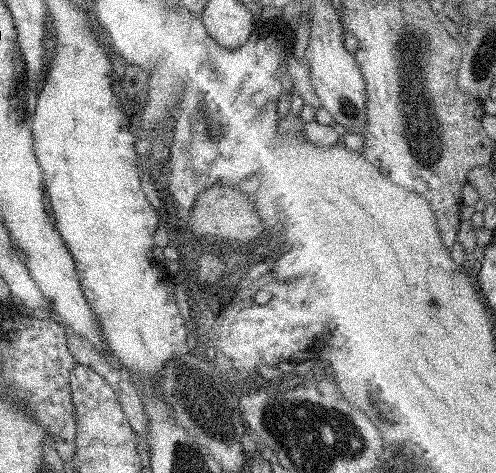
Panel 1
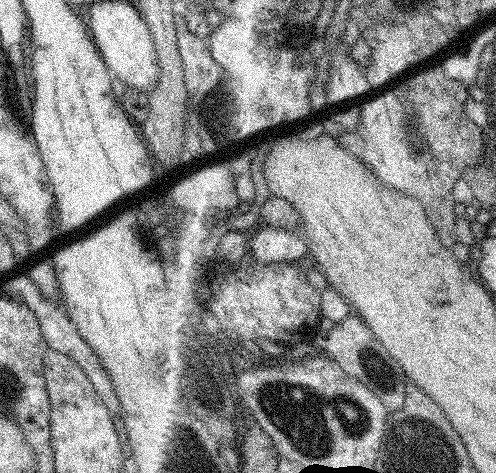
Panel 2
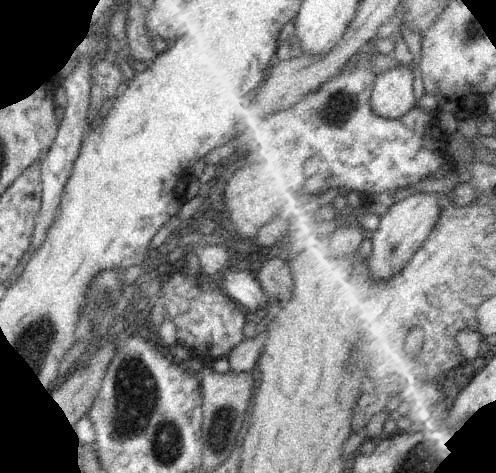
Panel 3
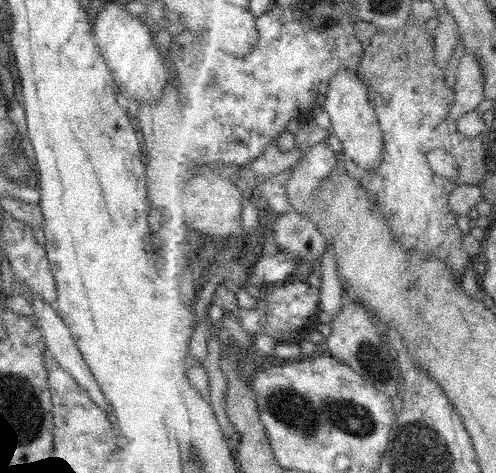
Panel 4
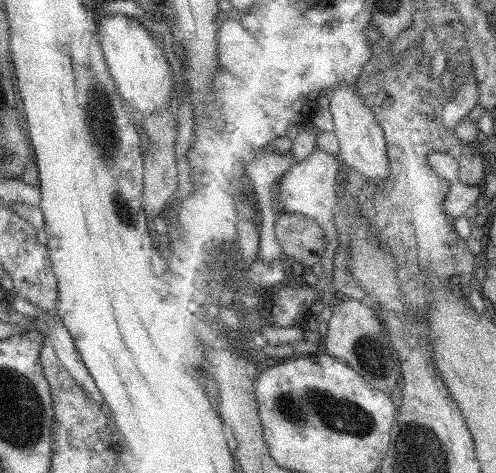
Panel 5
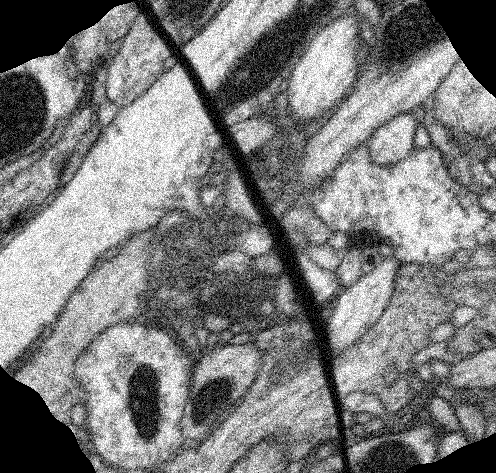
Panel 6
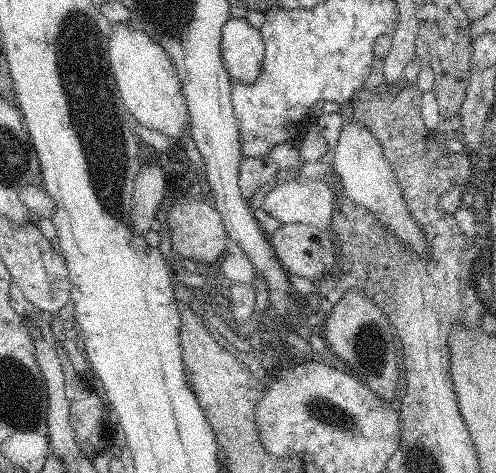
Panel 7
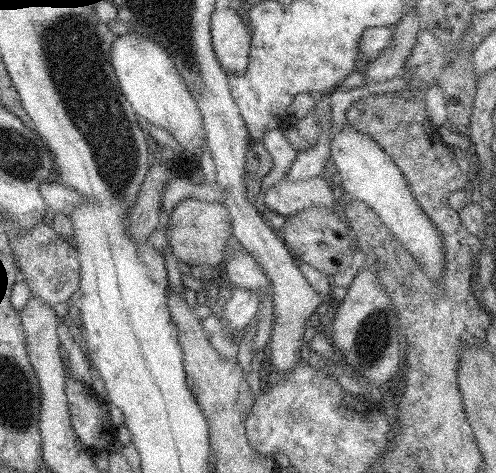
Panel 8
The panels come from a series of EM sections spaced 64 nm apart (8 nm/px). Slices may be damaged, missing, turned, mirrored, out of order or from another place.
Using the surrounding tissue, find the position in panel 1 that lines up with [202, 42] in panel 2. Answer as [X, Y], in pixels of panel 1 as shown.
[196, 15]

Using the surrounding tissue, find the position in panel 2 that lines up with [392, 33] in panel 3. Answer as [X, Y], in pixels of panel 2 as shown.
[189, 15]

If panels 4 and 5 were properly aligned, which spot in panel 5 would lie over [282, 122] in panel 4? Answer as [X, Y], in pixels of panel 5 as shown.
[281, 123]

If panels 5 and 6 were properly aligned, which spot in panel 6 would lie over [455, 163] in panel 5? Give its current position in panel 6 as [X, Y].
[396, 383]

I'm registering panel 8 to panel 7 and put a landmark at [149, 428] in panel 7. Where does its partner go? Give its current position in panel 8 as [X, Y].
[157, 430]

